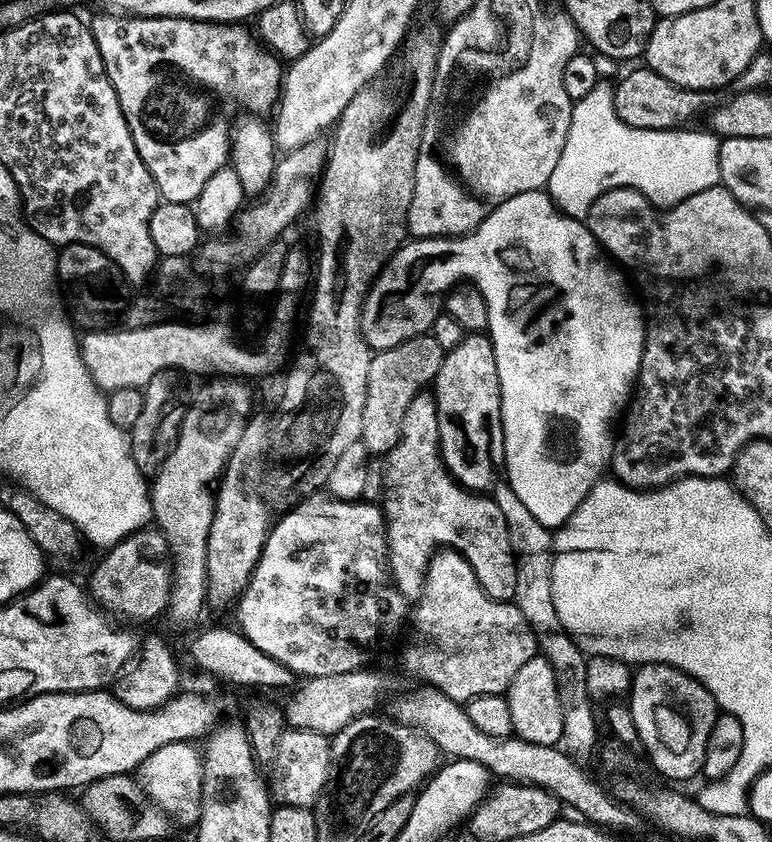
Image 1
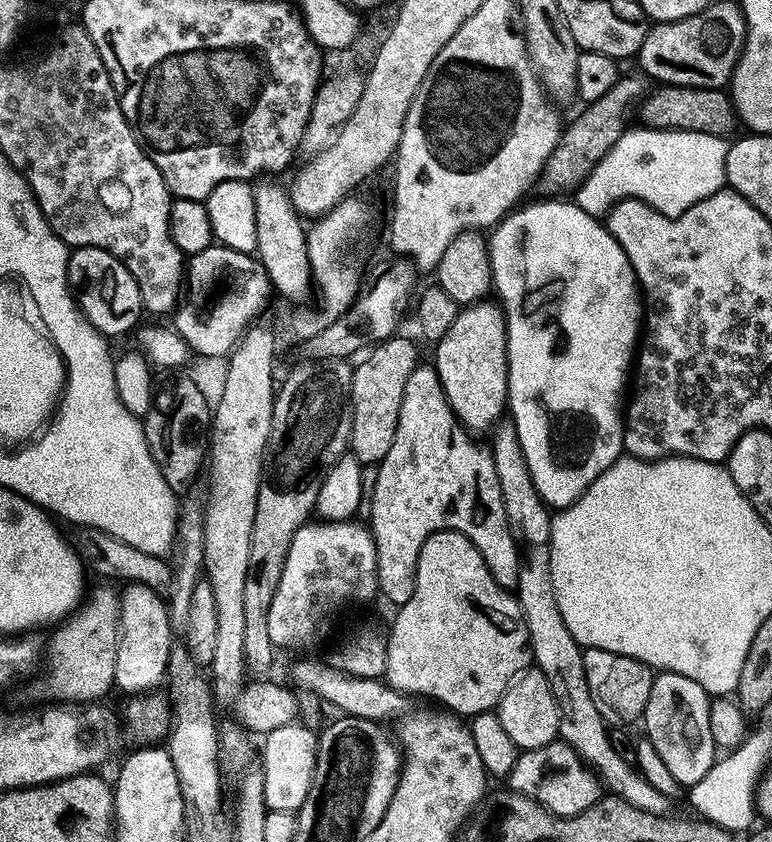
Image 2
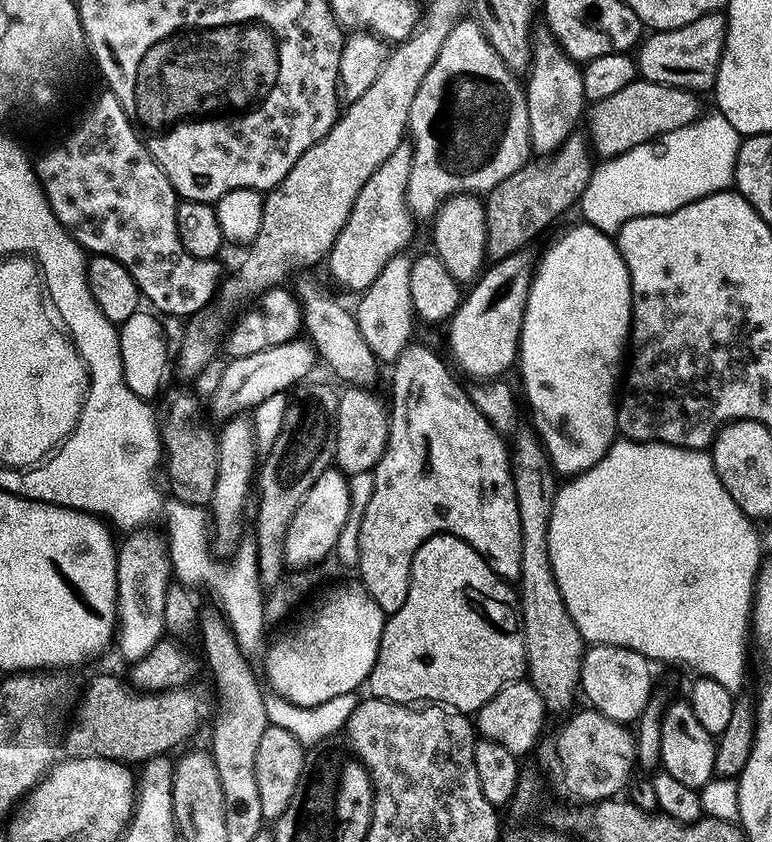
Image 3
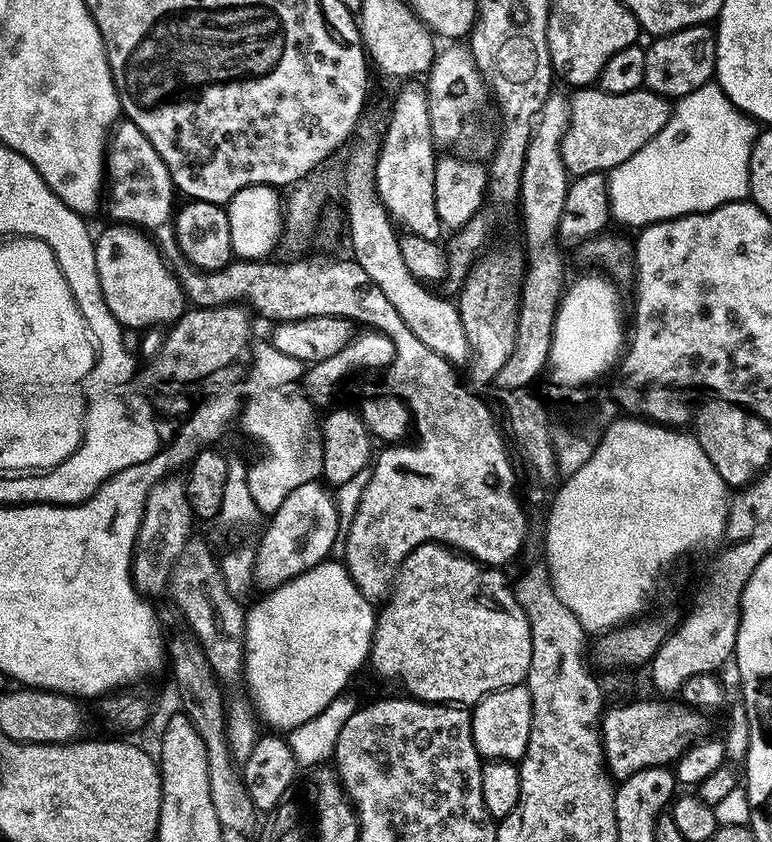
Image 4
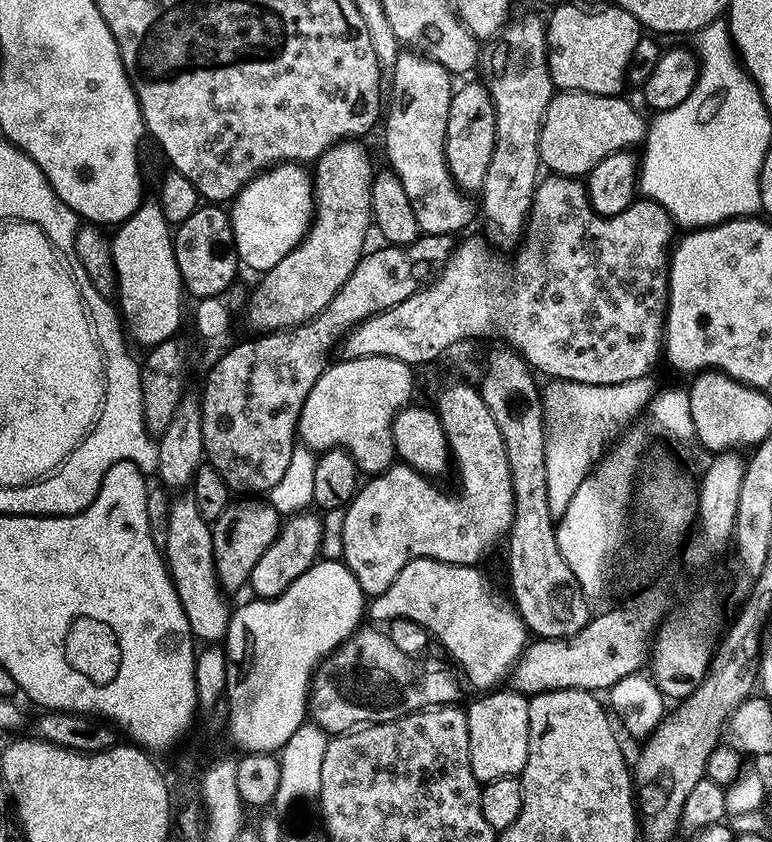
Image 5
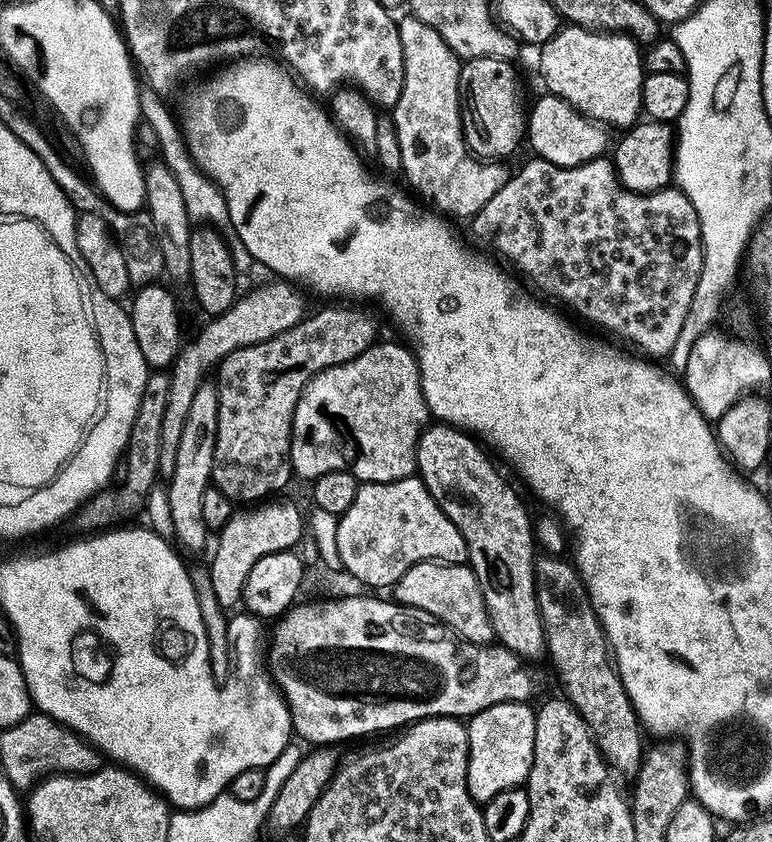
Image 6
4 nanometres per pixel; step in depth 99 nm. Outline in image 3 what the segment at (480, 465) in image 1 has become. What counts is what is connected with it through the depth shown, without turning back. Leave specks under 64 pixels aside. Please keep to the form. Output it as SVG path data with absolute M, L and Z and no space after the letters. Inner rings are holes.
M521 250L510 254L509 257L502 258L496 263L489 263L484 271L480 273L478 279L467 289L466 295L461 299L457 310L453 313L446 324L448 329L448 352L452 355L451 363L457 369L461 368L468 376L473 376L476 382L492 382L503 377L503 372L508 367L515 365L518 360L520 350L520 331L522 330L522 318L524 317L524 307L528 297L528 288L532 285L532 273L534 271L533 257L527 256L528 252Z

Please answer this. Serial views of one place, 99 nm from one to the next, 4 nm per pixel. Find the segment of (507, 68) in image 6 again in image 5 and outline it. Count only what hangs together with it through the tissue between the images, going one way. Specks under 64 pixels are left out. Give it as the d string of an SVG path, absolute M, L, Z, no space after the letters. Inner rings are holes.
M487 83L464 84L452 93L448 122L446 124L446 142L444 157L448 163L448 172L461 189L483 189L486 170L490 170L490 158L494 154L496 141L496 111Z

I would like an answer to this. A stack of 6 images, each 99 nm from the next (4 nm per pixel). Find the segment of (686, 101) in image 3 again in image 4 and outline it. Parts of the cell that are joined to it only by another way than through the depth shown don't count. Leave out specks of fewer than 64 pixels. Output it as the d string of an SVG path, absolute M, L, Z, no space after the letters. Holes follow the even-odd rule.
M599 86L577 88L569 102L569 124L560 154L569 177L609 173L649 144L672 116L673 105L656 92L637 90L624 94L604 92Z

